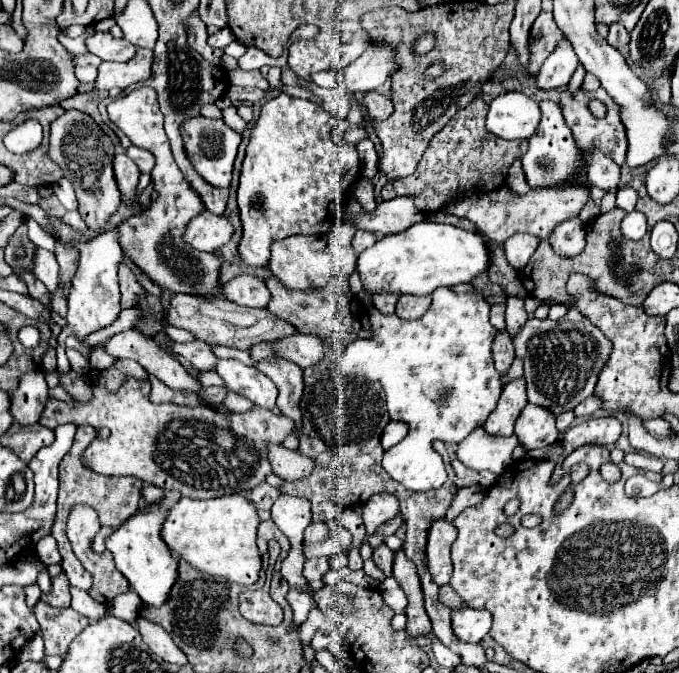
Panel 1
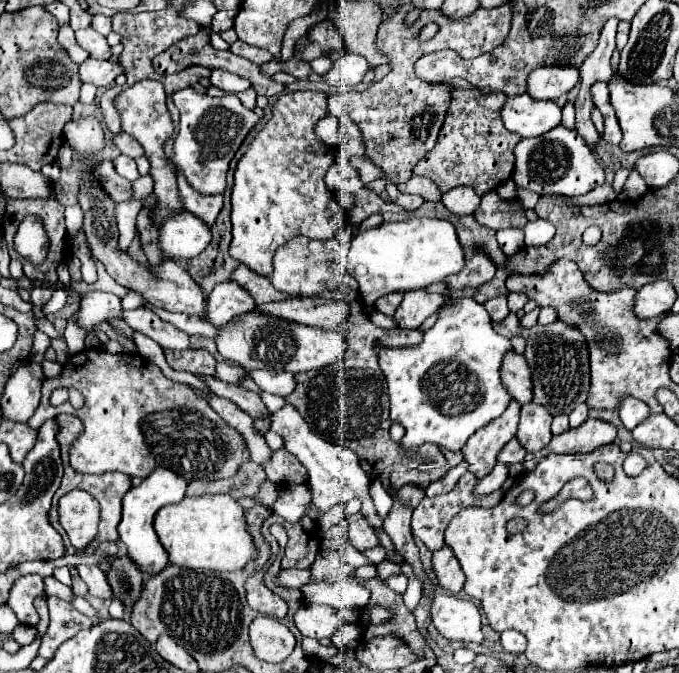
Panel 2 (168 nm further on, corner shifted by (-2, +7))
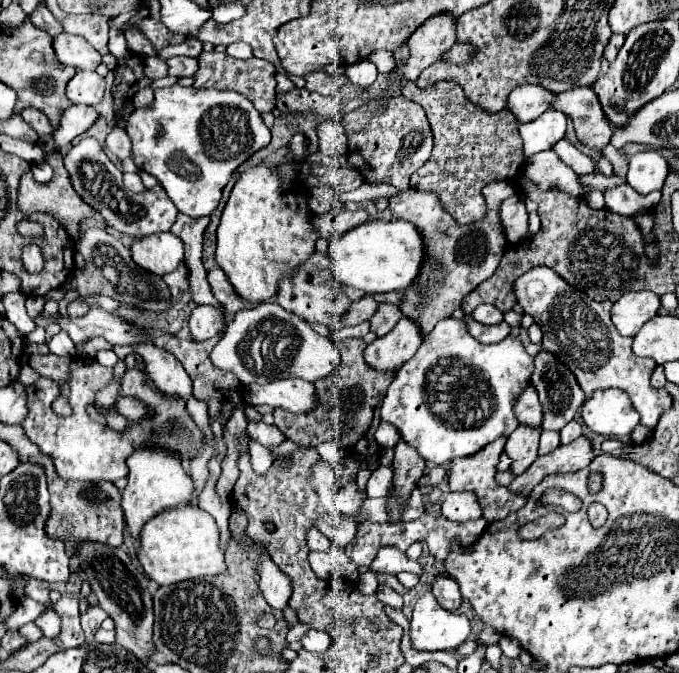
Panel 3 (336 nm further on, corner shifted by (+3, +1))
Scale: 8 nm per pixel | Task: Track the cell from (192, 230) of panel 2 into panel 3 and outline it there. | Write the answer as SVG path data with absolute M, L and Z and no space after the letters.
M154 234L146 238L136 238L130 246L132 260L156 276L164 276L182 264L182 240L174 234Z

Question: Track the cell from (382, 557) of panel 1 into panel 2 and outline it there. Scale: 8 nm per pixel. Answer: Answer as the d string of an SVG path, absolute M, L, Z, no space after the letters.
M367 520L351 522L347 534L349 534L351 544L357 546L361 552L363 552L363 550L369 550L369 548L375 548L375 546L381 544L379 538L377 538L377 534L375 534L375 530L367 524Z

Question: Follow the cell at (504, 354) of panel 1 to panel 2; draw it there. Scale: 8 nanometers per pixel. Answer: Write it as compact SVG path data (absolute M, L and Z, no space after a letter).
M509 350L501 362L501 380L507 392L519 400L519 404L531 402L531 372L521 354Z

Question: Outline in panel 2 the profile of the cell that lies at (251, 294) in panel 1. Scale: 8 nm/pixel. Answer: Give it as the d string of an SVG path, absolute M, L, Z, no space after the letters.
M227 280L227 282L217 284L213 292L209 294L207 318L211 320L213 326L223 326L235 316L245 314L253 308L255 308L253 296L235 280Z

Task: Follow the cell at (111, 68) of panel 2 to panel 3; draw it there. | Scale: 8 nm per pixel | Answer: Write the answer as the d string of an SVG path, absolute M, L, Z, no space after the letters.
M78 70L66 86L66 96L72 104L96 106L104 94L104 78L96 72Z

